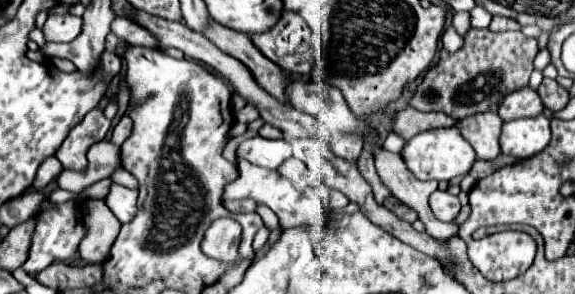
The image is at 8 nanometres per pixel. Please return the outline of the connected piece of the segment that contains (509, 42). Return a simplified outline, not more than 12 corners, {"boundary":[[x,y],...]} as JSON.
{"boundary":[[470,28],[408,104],[454,120],[528,86],[538,40]]}

